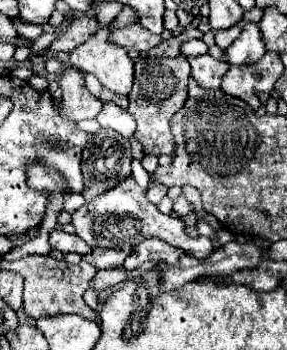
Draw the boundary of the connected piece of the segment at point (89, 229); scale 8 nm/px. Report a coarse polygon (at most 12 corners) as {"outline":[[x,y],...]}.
{"outline":[[131,176],[73,212],[89,246],[165,240],[195,258],[211,240],[159,212]]}

